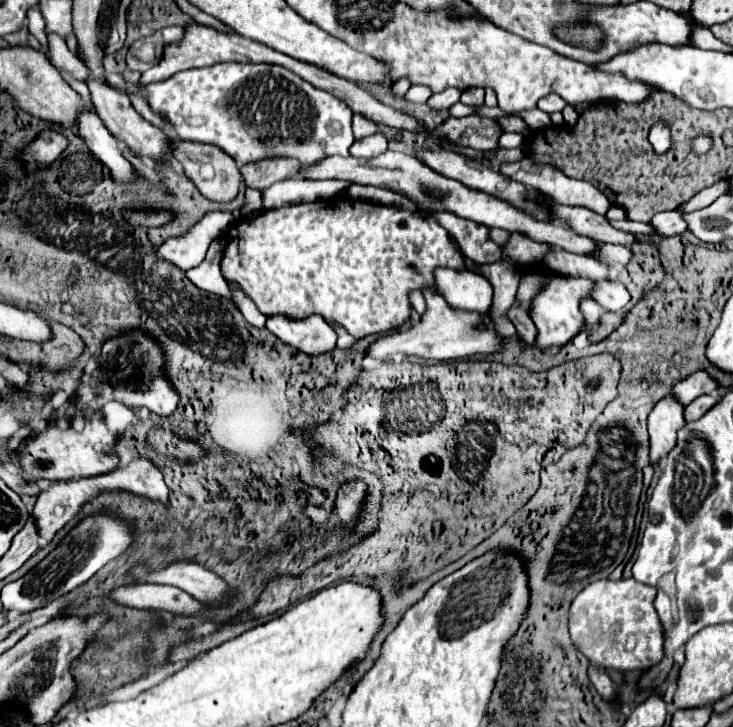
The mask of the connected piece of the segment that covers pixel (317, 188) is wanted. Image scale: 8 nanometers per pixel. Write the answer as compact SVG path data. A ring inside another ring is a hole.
M301 175L295 179L279 181L273 183L265 193L263 193L263 205L265 209L277 209L293 203L307 203L307 201L321 201L335 197L337 191L347 189L353 185L351 181L341 181L341 179L321 179L321 181L309 181Z

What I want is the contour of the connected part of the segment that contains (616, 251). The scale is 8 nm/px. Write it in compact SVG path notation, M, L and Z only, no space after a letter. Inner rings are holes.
M599 243L599 247L601 249L597 253L593 253L593 257L597 257L599 261L605 261L609 265L615 263L615 261L627 265L631 255L633 255L633 251L629 247L623 247L623 245L605 245L605 243Z

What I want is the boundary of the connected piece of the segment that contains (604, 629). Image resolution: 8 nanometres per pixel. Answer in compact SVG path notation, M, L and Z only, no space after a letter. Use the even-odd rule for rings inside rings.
M601 579L587 585L571 603L569 609L569 633L575 647L595 665L605 669L651 669L665 657L665 629L659 621L659 615L653 607L655 589L629 579ZM635 635L637 645L633 651L627 651L623 645L627 637Z

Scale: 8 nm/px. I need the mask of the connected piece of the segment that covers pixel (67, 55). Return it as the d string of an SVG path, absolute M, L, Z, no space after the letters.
M57 33L47 35L47 45L49 45L49 57L47 59L57 71L67 71L73 79L83 81L83 83L89 79L89 69L81 63L81 59L77 59L69 51L67 43Z

